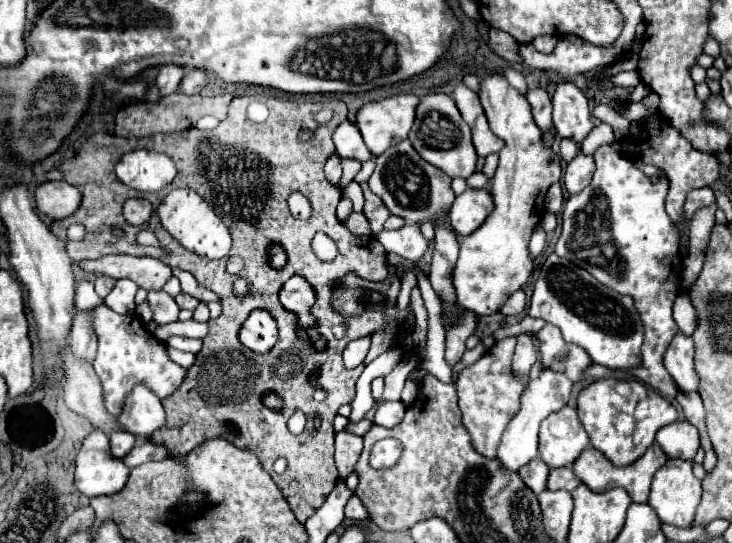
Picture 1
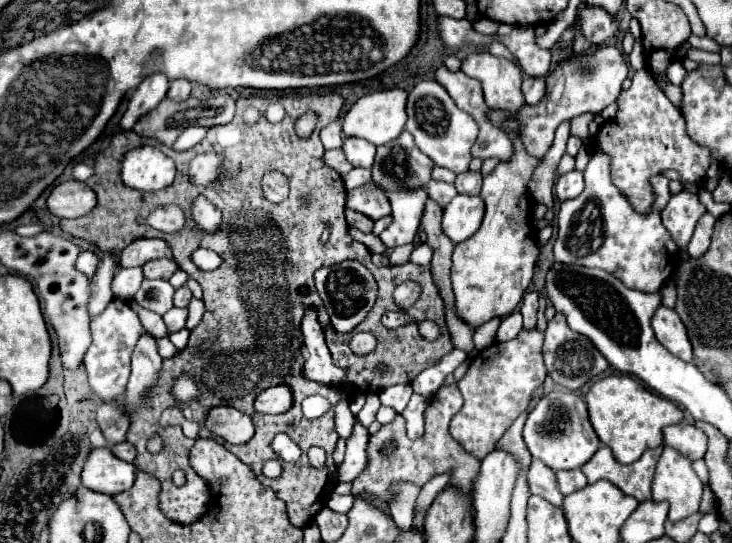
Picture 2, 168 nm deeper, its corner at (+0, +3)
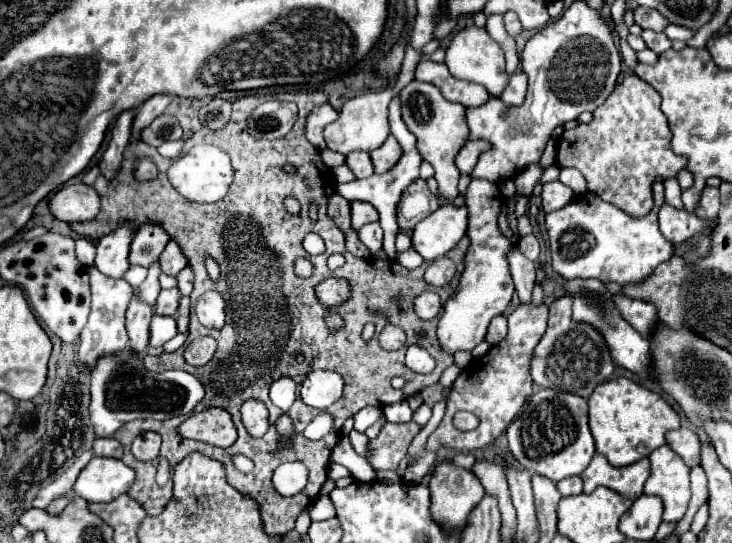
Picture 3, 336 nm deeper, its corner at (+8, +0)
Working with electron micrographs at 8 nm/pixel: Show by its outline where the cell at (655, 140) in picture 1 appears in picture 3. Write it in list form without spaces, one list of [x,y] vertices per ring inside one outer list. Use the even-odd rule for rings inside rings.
[[[626,75],[624,81],[614,87],[612,95],[608,95],[608,99],[594,111],[594,119],[590,123],[576,125],[574,129],[562,133],[558,141],[556,165],[560,169],[576,167],[588,183],[588,191],[620,207],[628,215],[634,217],[646,215],[650,211],[650,185],[654,183],[654,179],[676,177],[676,173],[686,167],[684,157],[674,155],[674,151],[670,149],[672,131],[668,127],[666,115],[660,111],[660,101],[662,101],[660,95],[648,83],[644,83],[636,75]]]

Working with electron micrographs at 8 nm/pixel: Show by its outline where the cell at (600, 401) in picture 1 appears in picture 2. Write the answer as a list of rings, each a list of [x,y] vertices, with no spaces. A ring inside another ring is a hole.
[[[606,376],[592,384],[584,396],[588,404],[588,416],[596,434],[600,436],[600,446],[608,446],[620,464],[632,464],[642,456],[644,450],[662,444],[662,428],[678,424],[682,420],[682,410],[664,396],[650,392],[640,380],[632,376]]]

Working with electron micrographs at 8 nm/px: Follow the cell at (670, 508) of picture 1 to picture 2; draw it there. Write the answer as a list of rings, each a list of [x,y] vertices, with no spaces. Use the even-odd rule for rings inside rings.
[[[664,446],[652,482],[652,500],[668,502],[668,520],[678,522],[698,510],[700,498],[702,482],[692,470],[690,460],[674,448]]]

